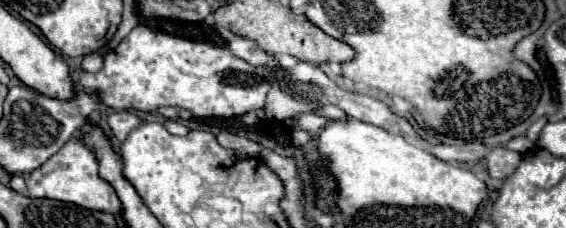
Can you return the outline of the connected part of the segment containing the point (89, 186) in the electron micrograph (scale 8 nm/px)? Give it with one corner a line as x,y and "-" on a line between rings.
72,138
66,142
60,152
48,158
40,168
28,174
26,182
28,198
52,198
62,202
72,202
88,210
104,210
104,212
120,212
120,200
114,188
98,176
98,162
90,148
82,144
80,138

